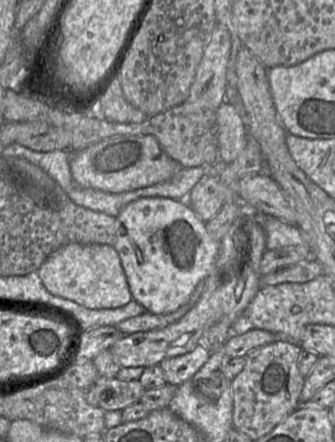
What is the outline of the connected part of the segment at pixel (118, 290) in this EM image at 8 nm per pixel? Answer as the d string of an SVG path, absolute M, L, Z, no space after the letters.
M66 244L45 260L37 274L52 295L89 309L119 308L133 300L120 257L113 246Z

